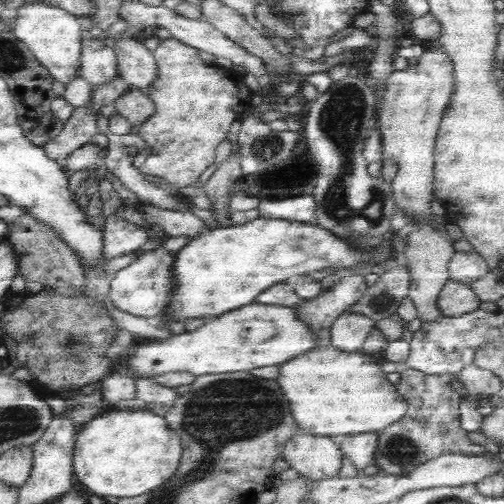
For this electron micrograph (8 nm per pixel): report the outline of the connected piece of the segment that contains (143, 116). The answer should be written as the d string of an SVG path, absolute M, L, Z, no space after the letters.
M132 88L115 101L116 113L124 116L134 128L139 128L155 114L155 107L149 96L140 89Z

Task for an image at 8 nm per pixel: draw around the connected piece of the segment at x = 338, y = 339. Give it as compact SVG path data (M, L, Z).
M346 310L332 323L328 345L342 352L358 353L374 324L373 320Z

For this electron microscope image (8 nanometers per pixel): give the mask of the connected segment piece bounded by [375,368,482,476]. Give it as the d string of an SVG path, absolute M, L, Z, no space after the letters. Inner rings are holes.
M406 368L402 372L400 382L395 385L400 396L407 402L406 414L396 423L384 428L382 434L378 436L377 454L375 465L380 468L380 472L404 476L410 474L419 465L425 464L442 455L479 455L482 449L474 444L466 435L468 432L461 427L459 415L459 396L452 386L450 386L451 375L434 376L423 372Z

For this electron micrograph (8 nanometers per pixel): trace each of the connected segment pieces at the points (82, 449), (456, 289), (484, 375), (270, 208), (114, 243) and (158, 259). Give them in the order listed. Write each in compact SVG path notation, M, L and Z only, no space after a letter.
M119 410L102 413L86 422L74 442L73 475L85 493L98 497L135 498L169 482L177 474L182 444L168 428L165 417L148 410Z
M448 279L438 294L438 309L442 316L462 316L478 310L481 300L476 296L471 285Z
M473 362L459 372L459 380L469 394L484 399L497 398L503 384L496 374L478 368Z
M300 196L292 200L262 200L258 208L262 216L310 223L316 214L316 199L312 196Z
M114 214L107 217L101 228L104 235L102 251L107 260L134 252L133 250L140 249L151 238L145 227L132 224Z
M159 247L151 251L146 251L142 254L133 264L118 270L112 275L110 282L110 290L108 296L113 302L113 305L118 308L118 310L126 313L130 313L134 316L144 317L144 318L154 318L157 317L161 319L172 300L172 290L174 290L174 266L176 254L171 254L166 251L164 247Z

